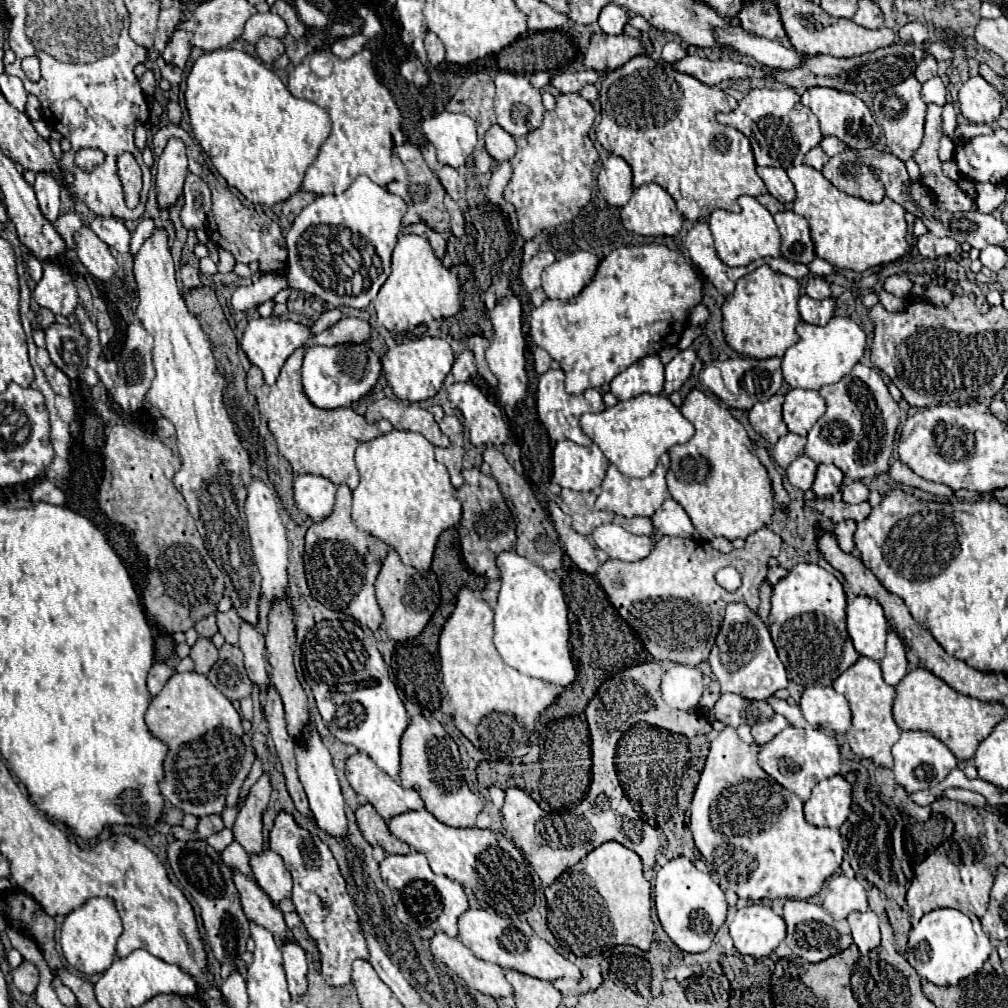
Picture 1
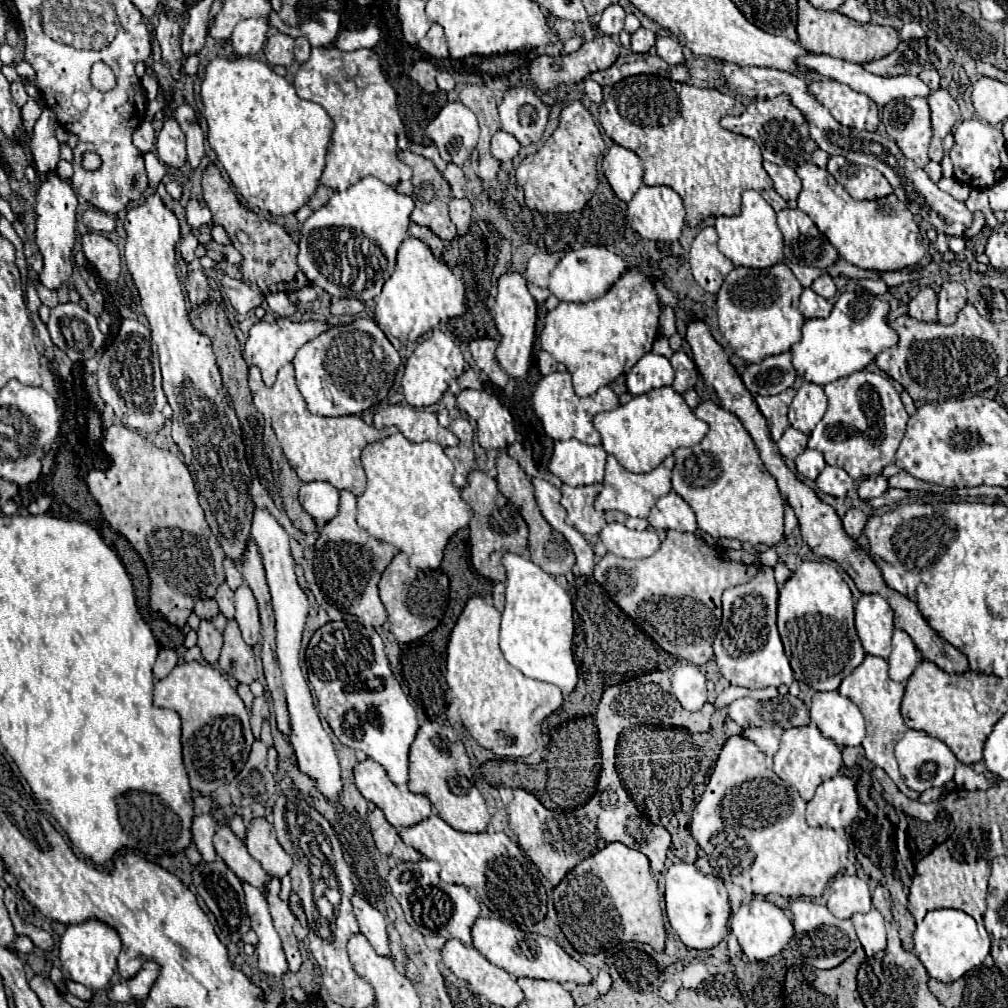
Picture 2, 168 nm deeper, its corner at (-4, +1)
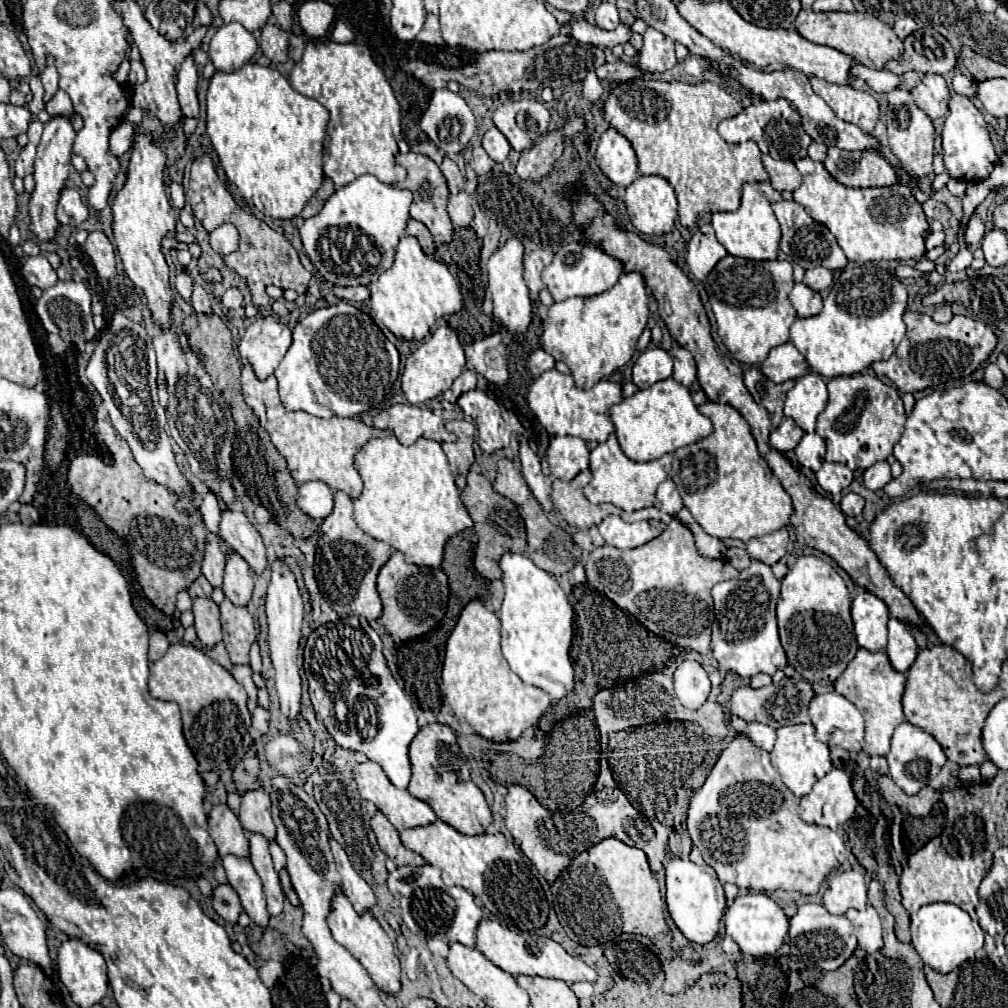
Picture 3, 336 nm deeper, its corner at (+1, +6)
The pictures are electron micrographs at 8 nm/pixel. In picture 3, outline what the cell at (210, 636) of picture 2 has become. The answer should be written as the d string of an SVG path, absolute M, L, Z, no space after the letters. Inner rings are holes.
M196 598L192 612L194 612L194 618L196 618L194 628L196 628L200 644L206 646L206 648L216 646L222 640L218 606L208 598Z

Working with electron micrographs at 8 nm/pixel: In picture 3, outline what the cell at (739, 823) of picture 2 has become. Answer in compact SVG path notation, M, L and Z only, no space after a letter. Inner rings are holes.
M738 734L726 750L722 750L718 762L714 764L712 772L708 774L704 786L690 798L690 808L688 808L688 832L690 832L690 838L694 842L694 846L698 846L698 850L702 852L702 858L708 866L712 866L718 874L718 880L724 884L724 882L732 882L739 888L740 895L746 895L748 889L758 890L758 892L765 892L771 894L774 890L796 890L796 892L802 892L802 894L818 894L824 878L838 866L838 860L834 856L834 848L830 844L830 836L832 836L832 830L826 828L826 826L816 826L816 824L806 824L800 816L798 816L798 804L800 800L786 788L786 784L780 780L780 774L774 770L774 766L770 764L770 754L766 750L760 750L758 746L752 744L750 738L746 738L744 734Z

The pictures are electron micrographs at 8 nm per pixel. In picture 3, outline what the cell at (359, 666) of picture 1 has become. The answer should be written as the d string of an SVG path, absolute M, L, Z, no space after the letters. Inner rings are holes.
M348 616L338 622L318 626L308 636L304 646L304 670L310 684L310 700L314 704L316 718L324 722L336 744L348 750L364 752L372 762L382 766L394 786L406 788L410 782L408 746L420 728L412 704L386 666L378 634L372 628L362 628L358 616ZM334 672L340 672L342 676L338 682L338 692L330 692L326 688L328 680L334 682ZM336 696L344 698L348 706L348 720L344 724L334 716Z

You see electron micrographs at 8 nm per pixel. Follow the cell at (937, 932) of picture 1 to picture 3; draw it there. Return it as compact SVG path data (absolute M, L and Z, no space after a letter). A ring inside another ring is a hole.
M930 904L922 906L912 916L912 946L920 954L922 962L940 974L948 974L966 960L974 960L976 950L984 946L984 932L976 924L976 918L970 918L968 912L954 904Z

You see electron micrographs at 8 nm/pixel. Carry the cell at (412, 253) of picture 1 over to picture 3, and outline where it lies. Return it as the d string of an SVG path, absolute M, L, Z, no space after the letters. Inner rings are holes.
M402 236L394 264L370 284L370 308L396 338L422 340L438 318L460 312L462 294L459 282L444 262L428 258L414 236Z

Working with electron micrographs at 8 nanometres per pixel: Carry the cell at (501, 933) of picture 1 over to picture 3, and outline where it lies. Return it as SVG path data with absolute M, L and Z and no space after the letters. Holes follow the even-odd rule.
M480 920L478 928L476 928L476 948L490 962L494 962L498 968L502 968L504 972L508 972L512 976L520 976L520 974L526 974L526 976L544 976L544 978L564 980L566 984L580 982L580 980L594 982L596 976L598 976L594 968L584 964L580 958L570 956L552 938L546 938L546 936L524 936L524 934L518 934L518 932L512 932L512 930L504 928L496 920Z

